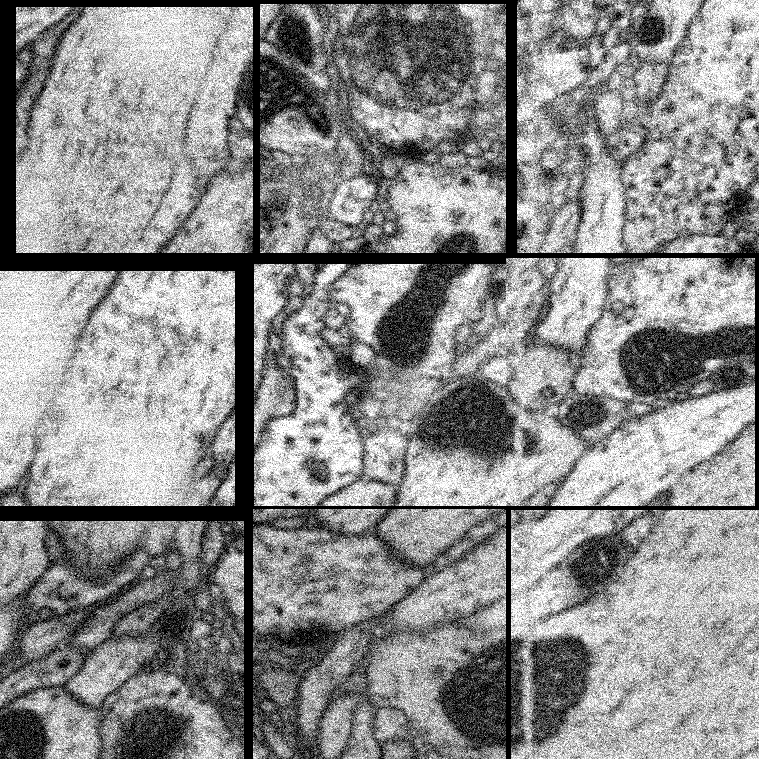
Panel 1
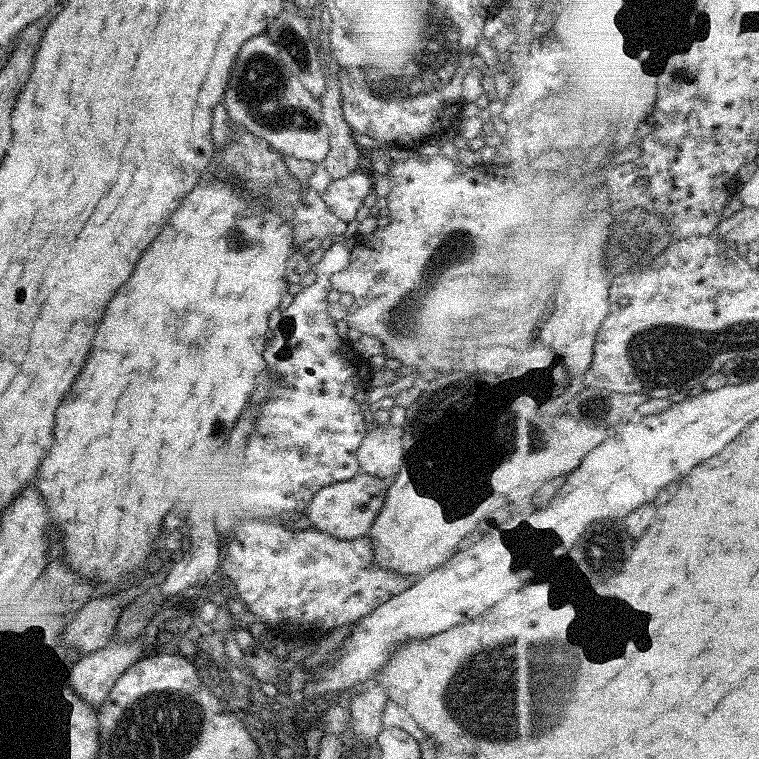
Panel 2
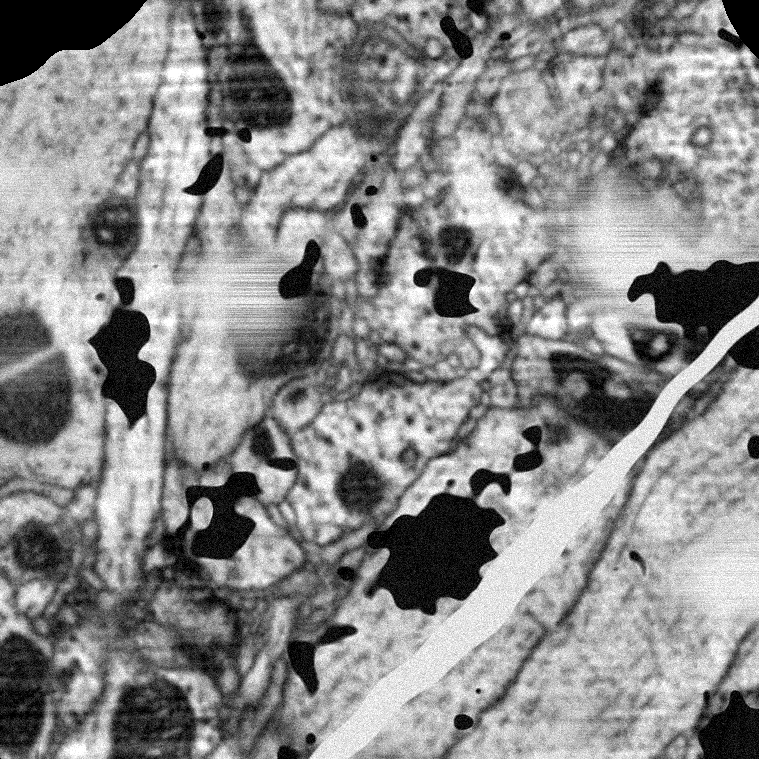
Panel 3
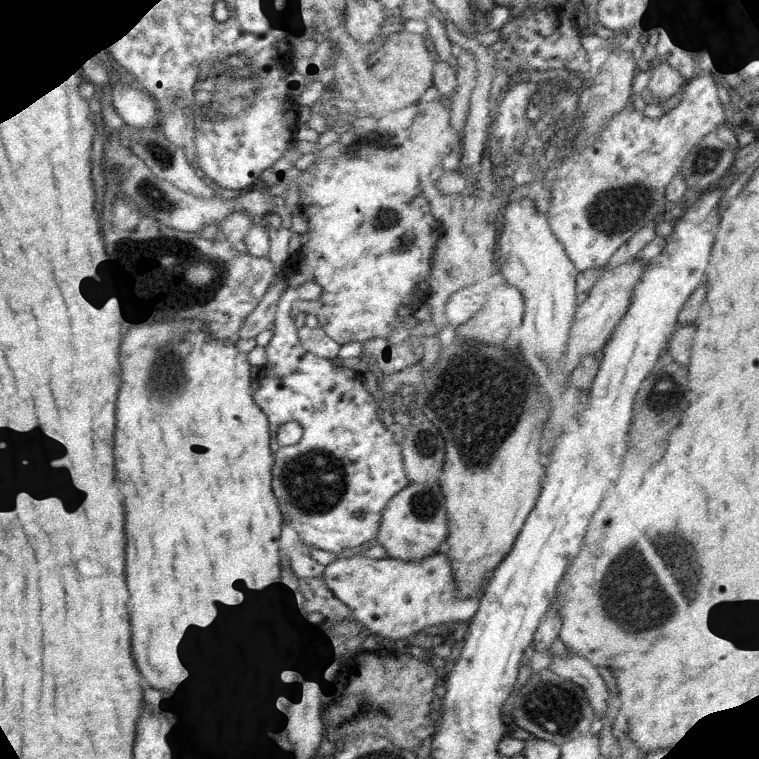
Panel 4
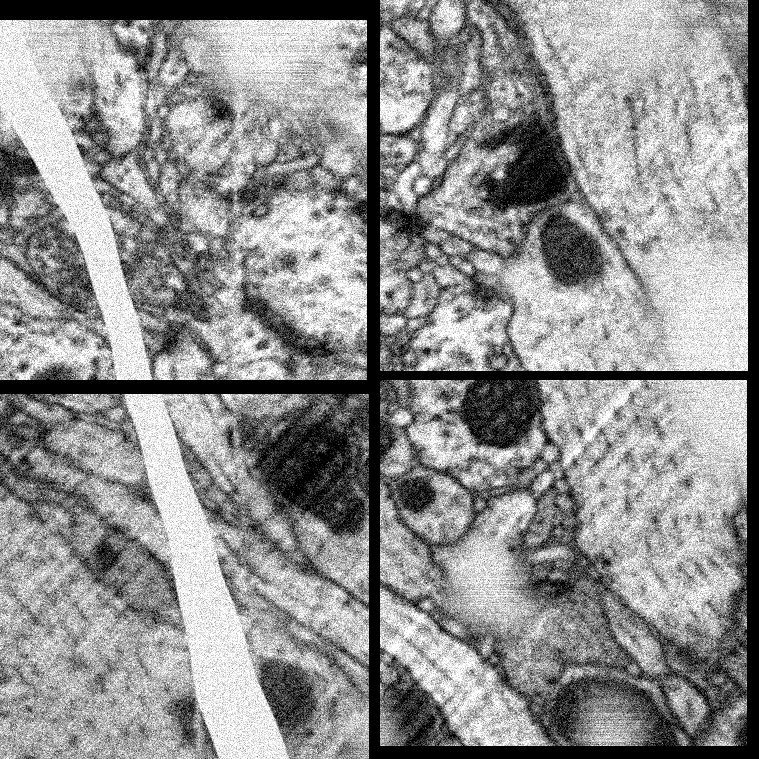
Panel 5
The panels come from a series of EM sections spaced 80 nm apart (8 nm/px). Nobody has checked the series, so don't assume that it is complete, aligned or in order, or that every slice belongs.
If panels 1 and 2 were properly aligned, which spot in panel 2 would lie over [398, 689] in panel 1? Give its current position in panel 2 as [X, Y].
[398, 686]

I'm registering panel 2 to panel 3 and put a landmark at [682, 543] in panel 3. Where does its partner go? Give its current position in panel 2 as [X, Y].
[110, 182]

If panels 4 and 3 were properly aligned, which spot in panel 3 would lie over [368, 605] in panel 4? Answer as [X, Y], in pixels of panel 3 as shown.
[256, 565]

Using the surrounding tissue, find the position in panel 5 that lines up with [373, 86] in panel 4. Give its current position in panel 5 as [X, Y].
[236, 137]

